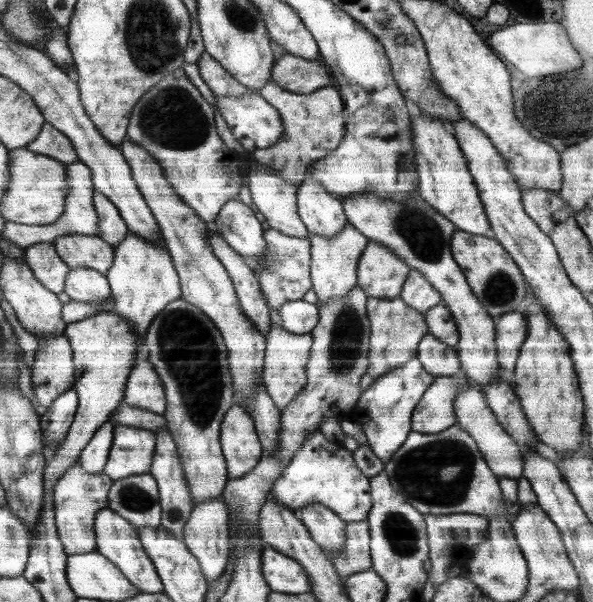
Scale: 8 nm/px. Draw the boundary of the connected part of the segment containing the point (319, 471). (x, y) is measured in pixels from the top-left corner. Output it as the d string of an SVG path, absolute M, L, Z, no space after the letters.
M315 431L303 441L293 460L272 484L272 489L271 496L294 514L300 513L303 506L323 504L349 523L366 520L373 508L370 478L363 476L356 467L353 452L347 449L343 440L328 439L322 431Z

